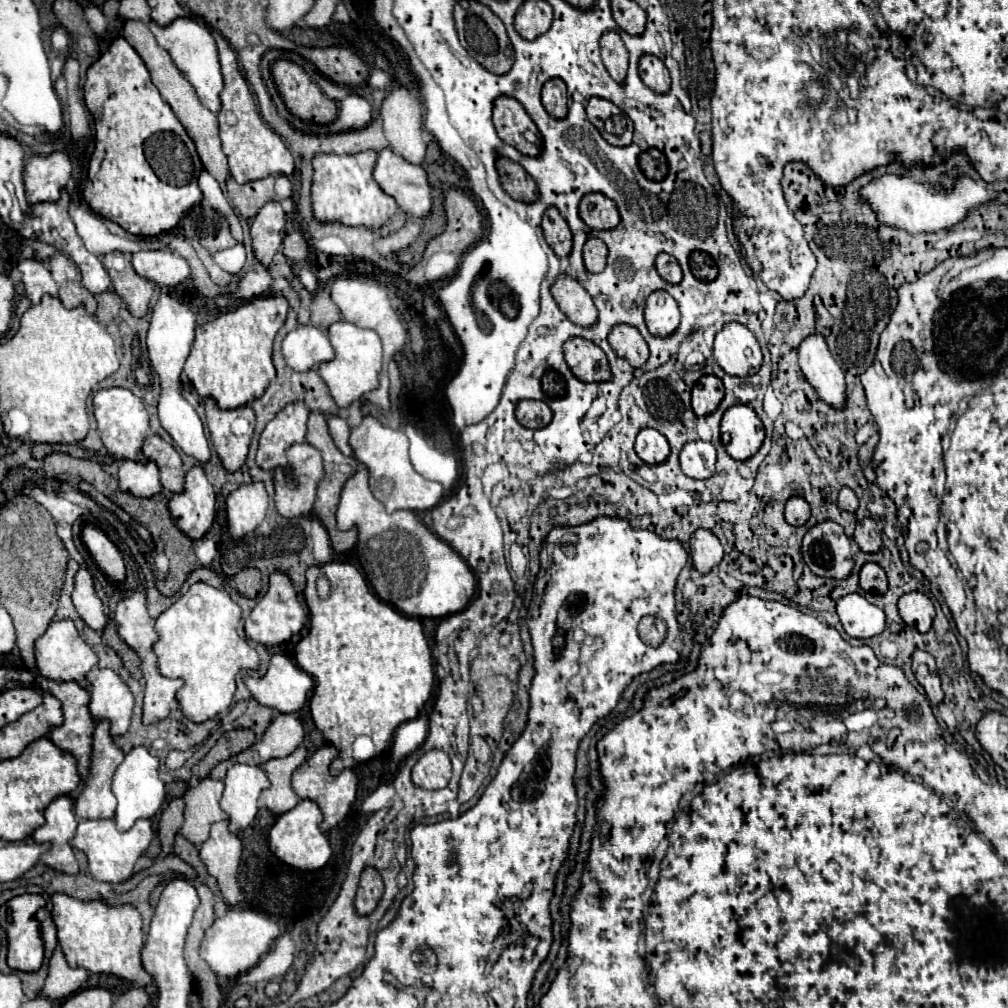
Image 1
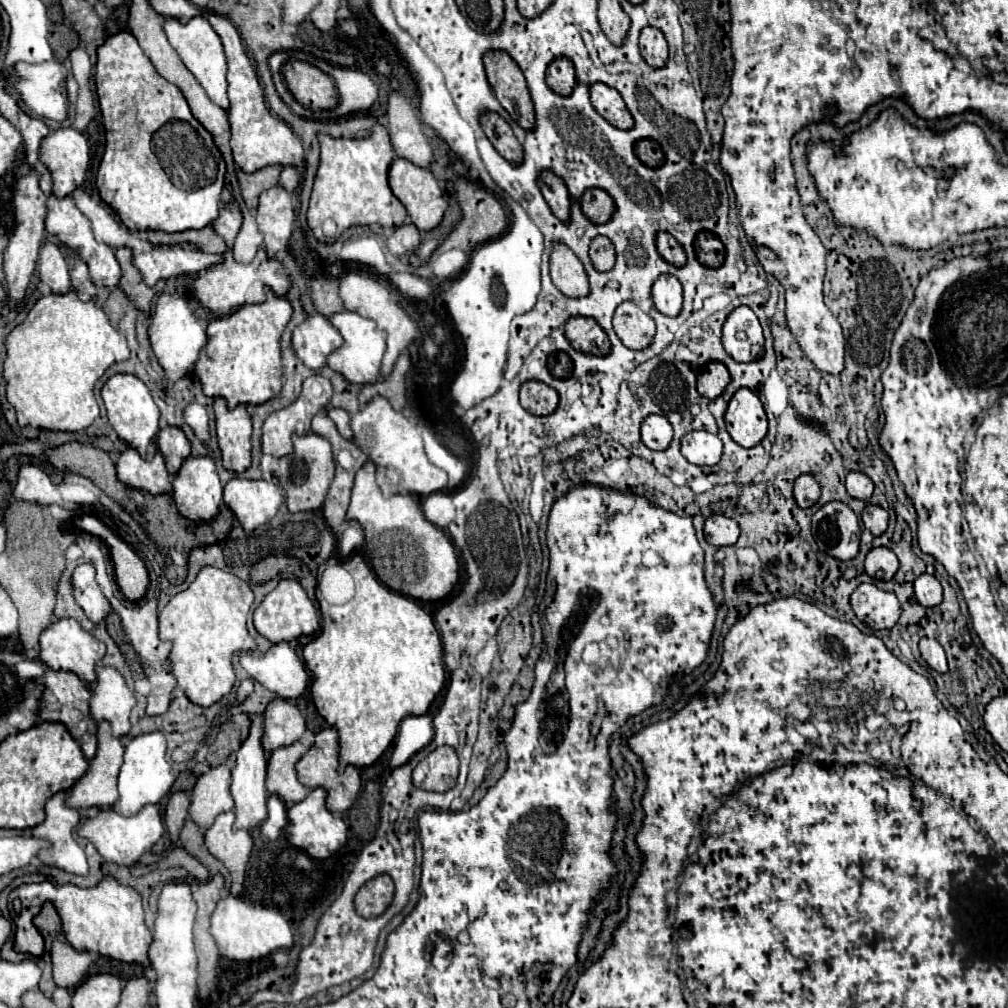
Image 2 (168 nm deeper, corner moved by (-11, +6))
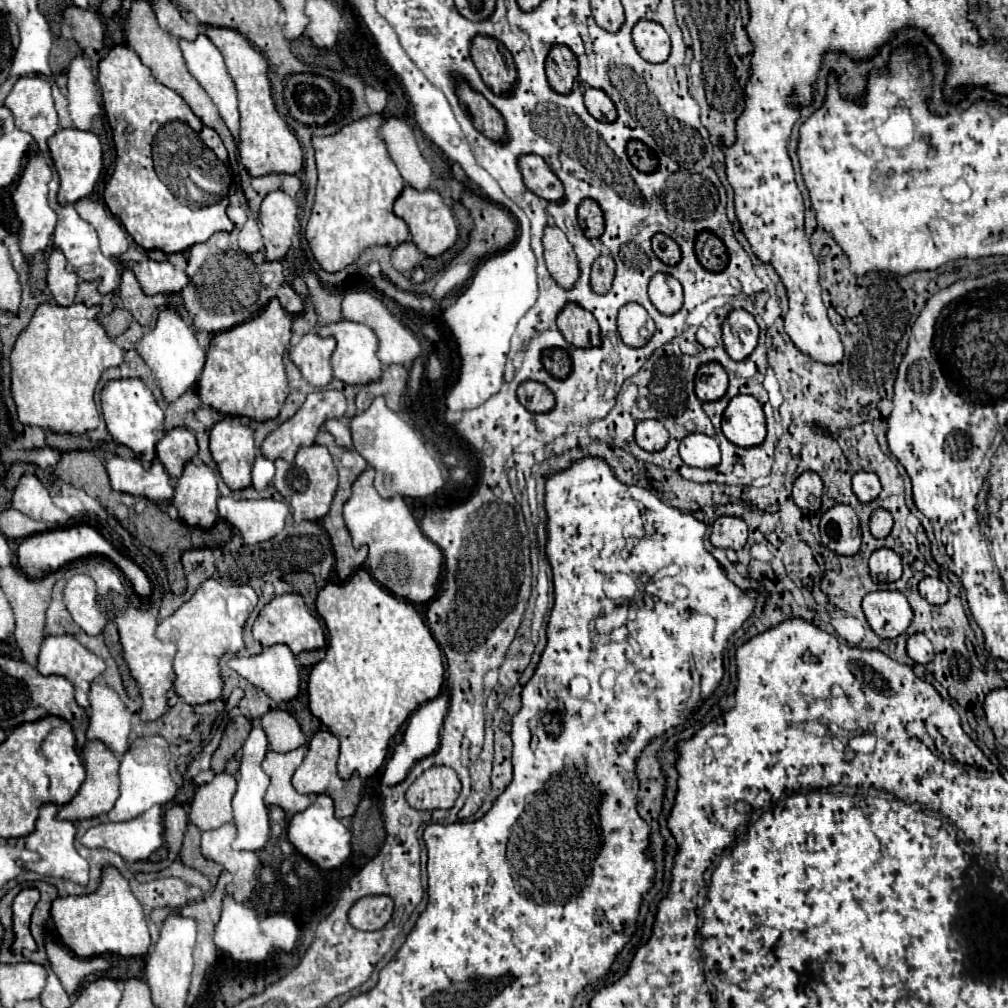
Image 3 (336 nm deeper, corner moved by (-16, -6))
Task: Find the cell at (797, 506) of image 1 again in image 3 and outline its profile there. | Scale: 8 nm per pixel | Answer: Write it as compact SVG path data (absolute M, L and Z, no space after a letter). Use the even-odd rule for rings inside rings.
M804 472L796 478L792 490L794 502L808 512L816 512L822 506L822 480L816 472Z

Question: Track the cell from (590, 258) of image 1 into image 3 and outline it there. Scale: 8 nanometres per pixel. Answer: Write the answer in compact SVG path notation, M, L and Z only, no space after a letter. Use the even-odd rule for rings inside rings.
M598 256L592 264L592 276L590 276L592 290L596 294L606 294L612 286L614 274L616 274L616 266L612 256Z

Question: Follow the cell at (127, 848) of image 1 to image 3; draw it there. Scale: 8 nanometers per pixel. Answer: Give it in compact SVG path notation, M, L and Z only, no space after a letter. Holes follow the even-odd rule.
M152 806L152 810L146 810L140 814L140 818L134 818L132 822L108 822L108 824L98 824L90 828L82 840L86 848L106 848L116 854L120 854L128 864L146 860L152 852L156 852L164 844L164 826L162 826L162 808Z

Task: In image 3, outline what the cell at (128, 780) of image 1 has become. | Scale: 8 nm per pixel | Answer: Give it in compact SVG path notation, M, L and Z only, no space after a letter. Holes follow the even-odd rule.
M162 736L138 738L130 744L120 764L120 798L116 806L108 812L108 818L112 822L132 820L156 804L164 806L166 802L170 802L176 796L178 786L174 784L170 776L168 760L170 760L170 750L168 750L168 742Z

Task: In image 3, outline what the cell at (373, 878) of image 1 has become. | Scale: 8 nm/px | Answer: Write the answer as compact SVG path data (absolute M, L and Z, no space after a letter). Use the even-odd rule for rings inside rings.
M390 896L360 898L348 912L348 920L358 930L380 930L394 914L394 900Z

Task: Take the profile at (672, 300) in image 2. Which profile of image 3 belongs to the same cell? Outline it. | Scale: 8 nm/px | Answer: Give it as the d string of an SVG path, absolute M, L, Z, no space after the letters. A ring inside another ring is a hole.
M656 274L656 278L652 278L648 286L648 296L656 306L656 310L664 316L676 314L684 302L684 292L680 282L668 274Z

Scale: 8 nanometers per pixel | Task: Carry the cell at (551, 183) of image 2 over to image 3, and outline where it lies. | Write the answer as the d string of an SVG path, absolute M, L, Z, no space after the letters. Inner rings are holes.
M536 154L520 158L520 170L528 190L548 200L550 204L560 204L564 200L564 186L550 170L550 166Z

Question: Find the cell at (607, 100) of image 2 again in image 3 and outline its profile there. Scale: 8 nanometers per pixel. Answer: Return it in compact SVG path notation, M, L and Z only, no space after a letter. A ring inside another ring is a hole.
M588 88L584 92L584 104L588 108L588 112L600 120L600 122L616 122L618 118L618 112L616 112L616 106L614 102L608 98L606 92L602 90L596 90L596 88Z

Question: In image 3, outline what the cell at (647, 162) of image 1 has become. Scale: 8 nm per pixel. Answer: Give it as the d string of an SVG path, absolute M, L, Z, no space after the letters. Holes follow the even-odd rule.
M630 140L628 142L628 156L630 162L640 170L640 172L654 172L656 170L656 158L648 146L644 146L640 140Z

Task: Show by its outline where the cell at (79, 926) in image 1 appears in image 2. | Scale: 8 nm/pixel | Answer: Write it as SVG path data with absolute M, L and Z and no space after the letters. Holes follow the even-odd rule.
M105 876L91 888L79 888L73 884L55 886L51 904L59 912L59 918L63 912L63 932L75 950L97 952L121 962L149 964L147 950L153 938L143 922L143 904L135 888L119 884L113 876Z

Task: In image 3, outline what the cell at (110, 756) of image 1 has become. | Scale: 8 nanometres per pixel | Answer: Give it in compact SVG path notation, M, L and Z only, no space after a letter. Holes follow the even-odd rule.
M100 740L86 742L84 762L86 762L86 780L80 786L78 794L72 798L72 802L68 802L66 806L60 808L60 814L58 814L60 820L84 820L84 818L94 818L94 816L106 814L114 808L114 804L120 796L120 792L118 792L120 760L114 756L114 752L110 748L104 746L104 742L100 742Z

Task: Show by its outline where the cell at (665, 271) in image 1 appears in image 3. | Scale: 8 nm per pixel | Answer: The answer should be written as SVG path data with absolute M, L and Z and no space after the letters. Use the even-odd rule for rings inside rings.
M656 234L656 238L652 238L652 248L654 254L668 266L676 266L682 260L680 246L676 246L676 242L664 234Z

